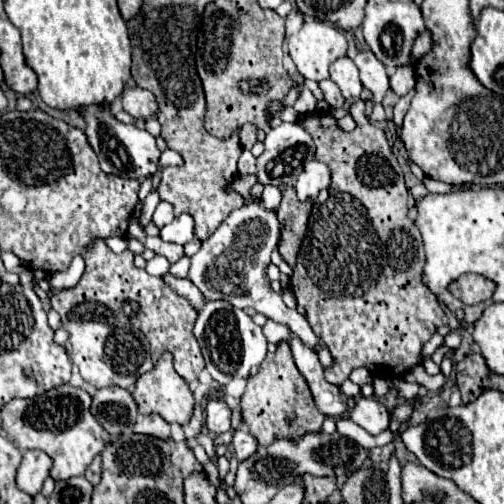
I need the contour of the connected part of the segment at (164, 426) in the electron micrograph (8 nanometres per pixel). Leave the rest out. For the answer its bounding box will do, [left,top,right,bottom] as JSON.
[133,414,169,440]

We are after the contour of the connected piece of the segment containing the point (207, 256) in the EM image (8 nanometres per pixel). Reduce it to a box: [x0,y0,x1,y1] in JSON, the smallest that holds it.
[189,198,321,352]

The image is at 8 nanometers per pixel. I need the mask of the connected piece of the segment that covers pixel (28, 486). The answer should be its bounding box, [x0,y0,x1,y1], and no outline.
[17,450,53,496]

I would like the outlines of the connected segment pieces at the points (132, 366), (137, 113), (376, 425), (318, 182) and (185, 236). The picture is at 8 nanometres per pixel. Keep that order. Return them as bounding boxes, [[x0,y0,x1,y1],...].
[[51,240,205,388],[121,88,157,120],[351,398,389,436],[295,160,331,202],[161,214,193,244]]

